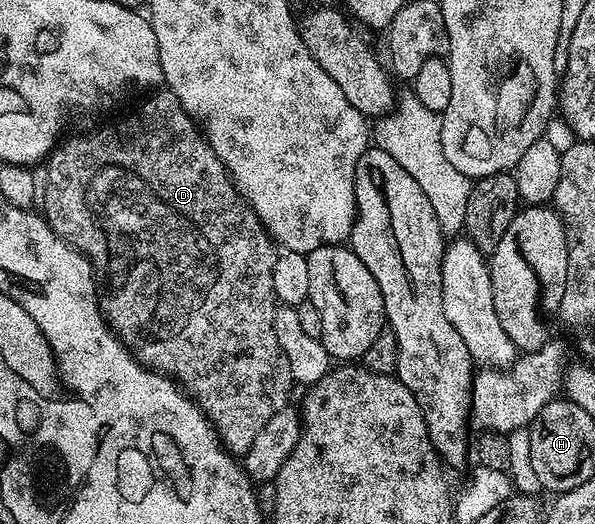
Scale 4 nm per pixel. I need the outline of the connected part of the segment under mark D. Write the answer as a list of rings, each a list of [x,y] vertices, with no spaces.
[[[168,88],[150,93],[145,100],[130,118],[125,118],[114,126],[105,126],[102,130],[93,130],[90,134],[81,134],[78,138],[66,137],[54,149],[47,159],[49,167],[45,170],[45,178],[43,174],[43,217],[64,242],[75,247],[93,263],[99,279],[99,309],[108,329],[120,338],[129,353],[142,366],[172,378],[186,395],[197,403],[201,413],[213,423],[213,429],[217,431],[224,449],[234,456],[241,456],[249,449],[253,437],[260,432],[263,424],[267,424],[271,416],[290,405],[289,389],[294,389],[295,386],[291,376],[291,364],[287,364],[287,356],[283,356],[283,348],[279,348],[279,340],[273,327],[273,316],[277,312],[279,301],[273,292],[275,281],[272,273],[279,254],[277,250],[273,251],[274,243],[268,233],[260,229],[252,230],[245,223],[245,218],[241,215],[243,199],[237,193],[233,179],[203,137],[198,123],[185,111],[183,104],[179,104],[179,100]]]

